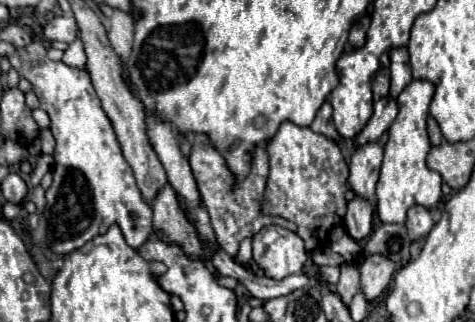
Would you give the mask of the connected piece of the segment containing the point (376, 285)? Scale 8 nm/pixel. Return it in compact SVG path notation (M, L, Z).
M367 256L359 266L361 272L361 292L367 302L377 300L389 286L395 274L395 262L385 256Z

